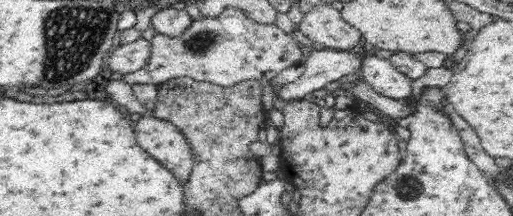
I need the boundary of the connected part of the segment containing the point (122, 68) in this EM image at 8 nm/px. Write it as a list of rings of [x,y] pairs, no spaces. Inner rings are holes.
[[[140,38],[132,44],[120,44],[106,58],[106,66],[116,74],[132,74],[140,70],[151,53],[150,42]]]

